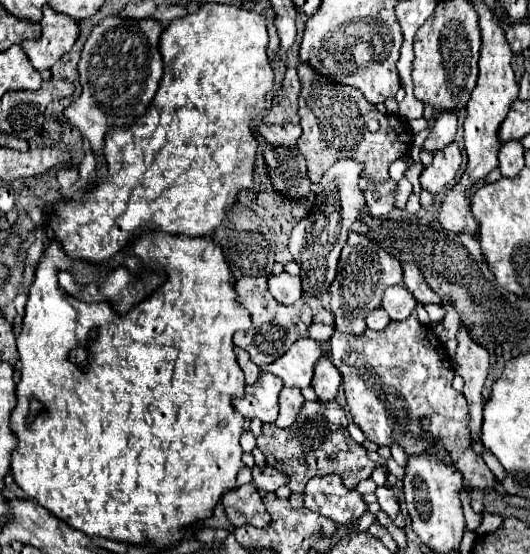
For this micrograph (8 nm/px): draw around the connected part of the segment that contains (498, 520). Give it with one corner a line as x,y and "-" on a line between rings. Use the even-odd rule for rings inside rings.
484,513
482,523
480,523
480,527
476,529
476,533
478,533
478,535
494,533
494,531
498,531
498,529
502,527
502,523
504,523
504,517
502,517
500,513

